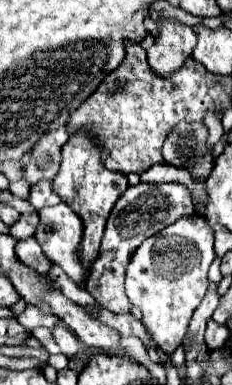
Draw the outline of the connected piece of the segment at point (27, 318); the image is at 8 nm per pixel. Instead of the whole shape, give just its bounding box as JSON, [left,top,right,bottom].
[17,305,59,331]

